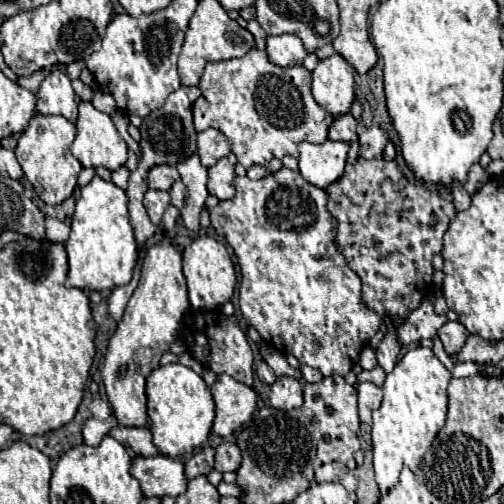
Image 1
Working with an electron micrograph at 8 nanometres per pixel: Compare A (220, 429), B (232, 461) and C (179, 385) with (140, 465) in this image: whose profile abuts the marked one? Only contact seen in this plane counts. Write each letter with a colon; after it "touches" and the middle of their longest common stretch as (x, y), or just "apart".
A: apart
B: apart
C: touches (170, 457)

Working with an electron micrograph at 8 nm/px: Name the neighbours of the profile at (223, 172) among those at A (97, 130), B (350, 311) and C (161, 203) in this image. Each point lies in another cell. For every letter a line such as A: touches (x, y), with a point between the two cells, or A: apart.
A: apart
B: touches (235, 191)
C: apart

